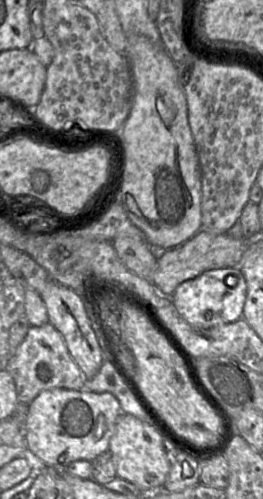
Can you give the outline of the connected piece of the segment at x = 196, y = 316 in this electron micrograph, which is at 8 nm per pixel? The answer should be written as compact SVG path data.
M239 267L220 268L203 272L179 284L171 295L182 318L194 329L207 329L242 318L246 300L246 280Z

